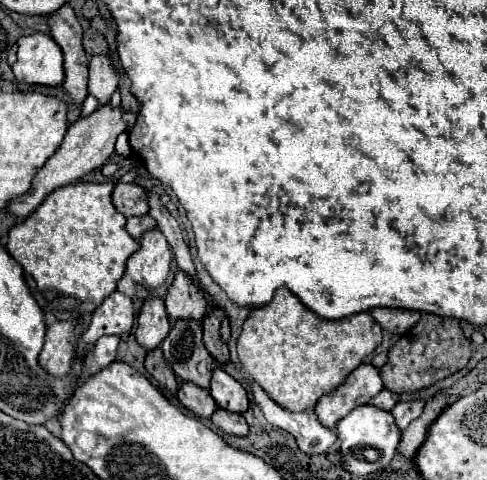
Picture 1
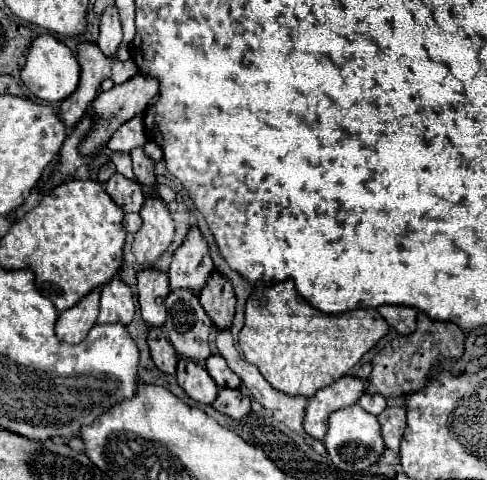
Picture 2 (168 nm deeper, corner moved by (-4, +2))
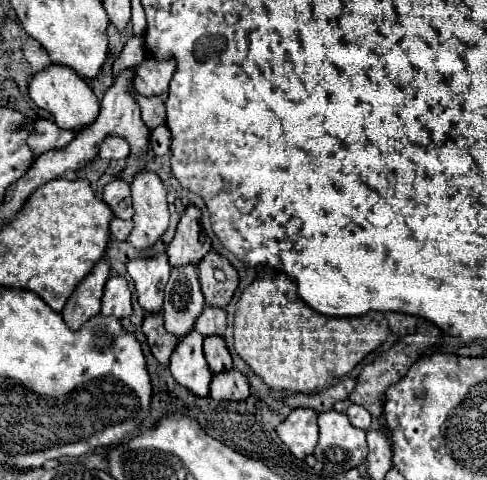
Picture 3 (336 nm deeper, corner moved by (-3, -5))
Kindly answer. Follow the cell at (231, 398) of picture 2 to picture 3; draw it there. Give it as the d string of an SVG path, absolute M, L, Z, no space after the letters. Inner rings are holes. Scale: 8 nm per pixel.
M239 370L221 372L211 380L211 394L213 400L229 400L229 402L243 402L249 396L247 378Z

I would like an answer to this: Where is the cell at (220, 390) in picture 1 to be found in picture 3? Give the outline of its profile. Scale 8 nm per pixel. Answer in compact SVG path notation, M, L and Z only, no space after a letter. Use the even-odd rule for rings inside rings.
M209 336L209 340L205 340L203 348L205 348L205 360L213 374L231 370L231 356L229 356L229 350L227 350L223 338Z

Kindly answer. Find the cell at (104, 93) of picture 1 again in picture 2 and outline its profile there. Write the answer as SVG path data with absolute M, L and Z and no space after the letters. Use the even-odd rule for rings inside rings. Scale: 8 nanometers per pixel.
M110 5L110 7L106 7L106 11L102 13L102 19L100 19L98 47L102 49L104 55L112 57L118 51L120 43L122 43L122 27L120 27L118 7Z

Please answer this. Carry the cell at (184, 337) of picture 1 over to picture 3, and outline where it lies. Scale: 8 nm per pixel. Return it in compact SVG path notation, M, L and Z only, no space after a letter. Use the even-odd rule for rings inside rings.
M187 266L171 270L163 304L163 320L167 332L183 340L187 332L195 328L195 322L203 314L203 310L205 300L199 288L197 268Z

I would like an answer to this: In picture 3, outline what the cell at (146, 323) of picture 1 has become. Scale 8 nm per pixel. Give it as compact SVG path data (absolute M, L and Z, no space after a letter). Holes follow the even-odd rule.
M167 254L149 260L133 260L127 264L127 272L135 282L139 304L149 314L161 312L165 298L165 284L171 274Z

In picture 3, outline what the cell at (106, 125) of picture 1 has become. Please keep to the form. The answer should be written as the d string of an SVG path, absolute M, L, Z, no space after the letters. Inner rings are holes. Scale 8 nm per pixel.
M145 58L135 72L135 92L143 96L163 96L169 88L173 72L175 62L151 62L151 58Z

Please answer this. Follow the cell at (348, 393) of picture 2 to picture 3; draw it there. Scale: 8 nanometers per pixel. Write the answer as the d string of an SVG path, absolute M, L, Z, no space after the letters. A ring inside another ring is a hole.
M295 408L289 418L277 428L281 440L297 458L305 458L315 452L315 446L319 442L317 416L319 414L313 408Z

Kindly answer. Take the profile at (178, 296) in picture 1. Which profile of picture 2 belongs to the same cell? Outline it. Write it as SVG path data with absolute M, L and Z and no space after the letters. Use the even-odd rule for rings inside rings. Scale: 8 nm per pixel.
M192 225L182 245L174 251L174 259L168 269L170 287L172 289L186 287L186 289L192 289L194 293L200 293L212 269L214 269L214 263L210 259L208 243L202 237L200 229Z

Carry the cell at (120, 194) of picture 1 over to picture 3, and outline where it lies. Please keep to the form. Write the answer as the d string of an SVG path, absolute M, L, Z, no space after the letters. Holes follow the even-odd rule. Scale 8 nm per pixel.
M115 178L113 182L109 182L103 190L103 200L111 206L111 210L115 212L117 218L131 218L133 216L133 204L131 204L131 186L121 180Z

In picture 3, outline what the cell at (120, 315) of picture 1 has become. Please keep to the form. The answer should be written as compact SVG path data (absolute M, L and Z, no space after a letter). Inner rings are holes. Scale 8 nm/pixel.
M113 276L107 280L101 314L103 316L115 316L119 320L131 314L131 290L129 290L125 278Z

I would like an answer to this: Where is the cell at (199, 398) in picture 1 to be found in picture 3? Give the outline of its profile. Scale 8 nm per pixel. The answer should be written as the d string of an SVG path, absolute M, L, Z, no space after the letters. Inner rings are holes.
M191 332L187 340L179 342L169 366L173 378L191 390L195 396L209 396L209 382L211 382L211 370L203 356L203 338L199 332Z

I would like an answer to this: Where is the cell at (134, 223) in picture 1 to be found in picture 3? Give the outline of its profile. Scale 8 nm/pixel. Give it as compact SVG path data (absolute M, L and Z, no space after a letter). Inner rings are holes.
M113 218L111 220L111 236L115 240L125 242L129 238L131 230L133 230L133 222L131 220L121 220L121 218Z

